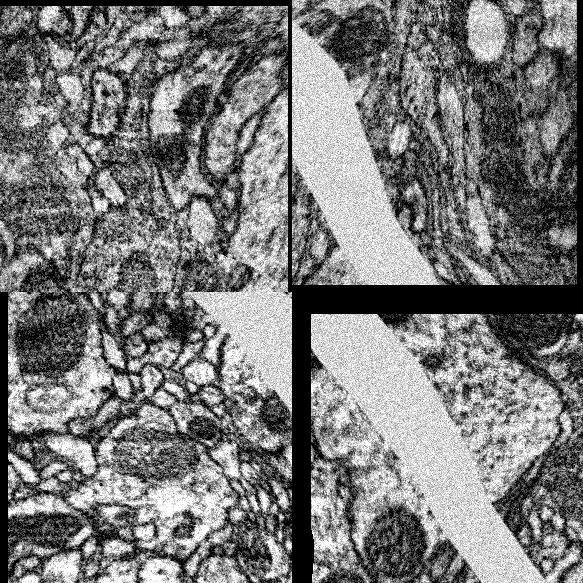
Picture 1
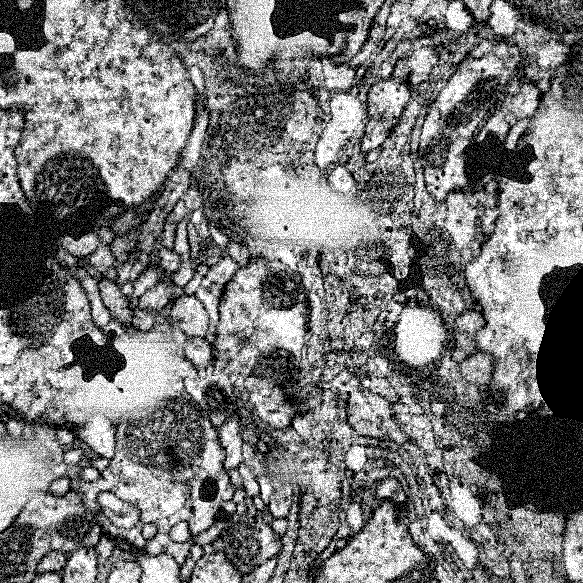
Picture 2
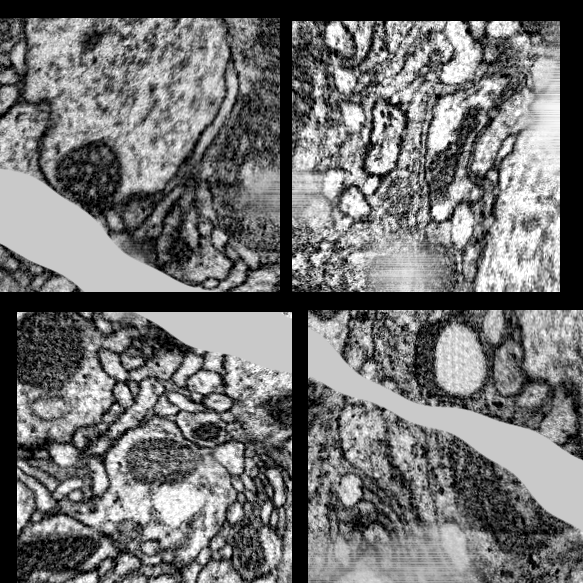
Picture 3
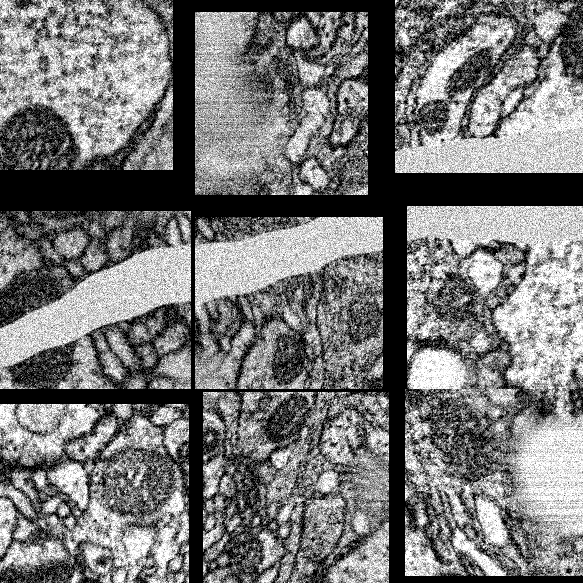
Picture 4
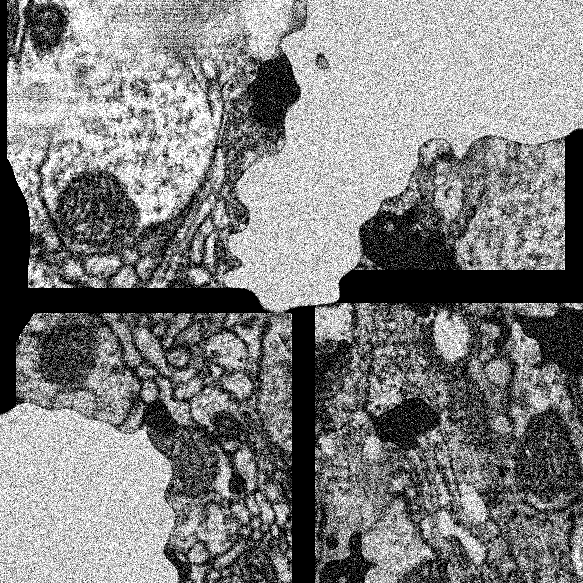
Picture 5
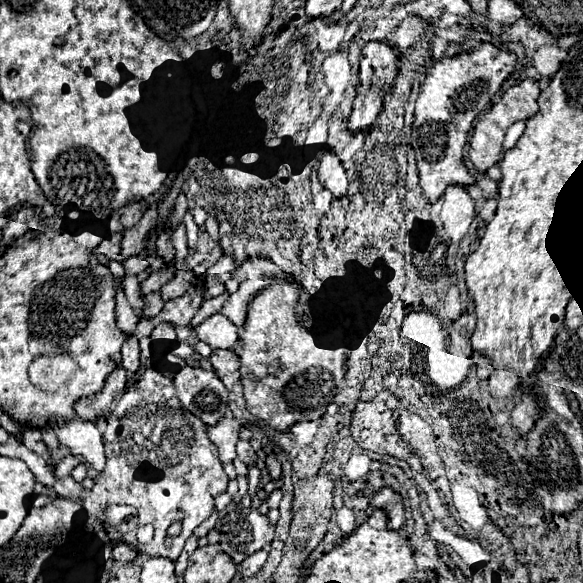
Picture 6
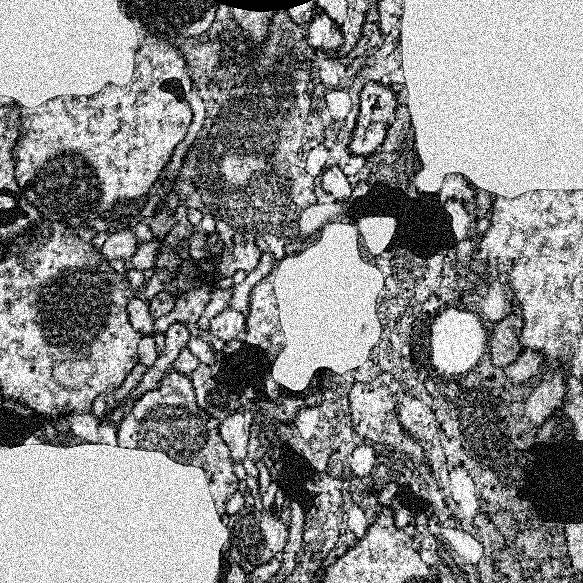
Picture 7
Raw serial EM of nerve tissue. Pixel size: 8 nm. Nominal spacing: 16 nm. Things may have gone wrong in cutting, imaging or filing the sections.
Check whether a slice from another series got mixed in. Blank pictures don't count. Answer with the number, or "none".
none

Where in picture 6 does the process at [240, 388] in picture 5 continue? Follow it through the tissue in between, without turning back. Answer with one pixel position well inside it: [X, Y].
[225, 362]

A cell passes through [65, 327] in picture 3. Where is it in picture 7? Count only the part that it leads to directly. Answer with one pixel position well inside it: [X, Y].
[53, 299]

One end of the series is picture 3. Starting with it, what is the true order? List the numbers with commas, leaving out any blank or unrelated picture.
3, 7, 1, 6, 4, 2, 5

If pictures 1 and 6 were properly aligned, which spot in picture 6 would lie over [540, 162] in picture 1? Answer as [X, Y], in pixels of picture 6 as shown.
[518, 439]

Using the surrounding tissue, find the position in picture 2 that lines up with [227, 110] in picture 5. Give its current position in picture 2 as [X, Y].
[213, 119]

